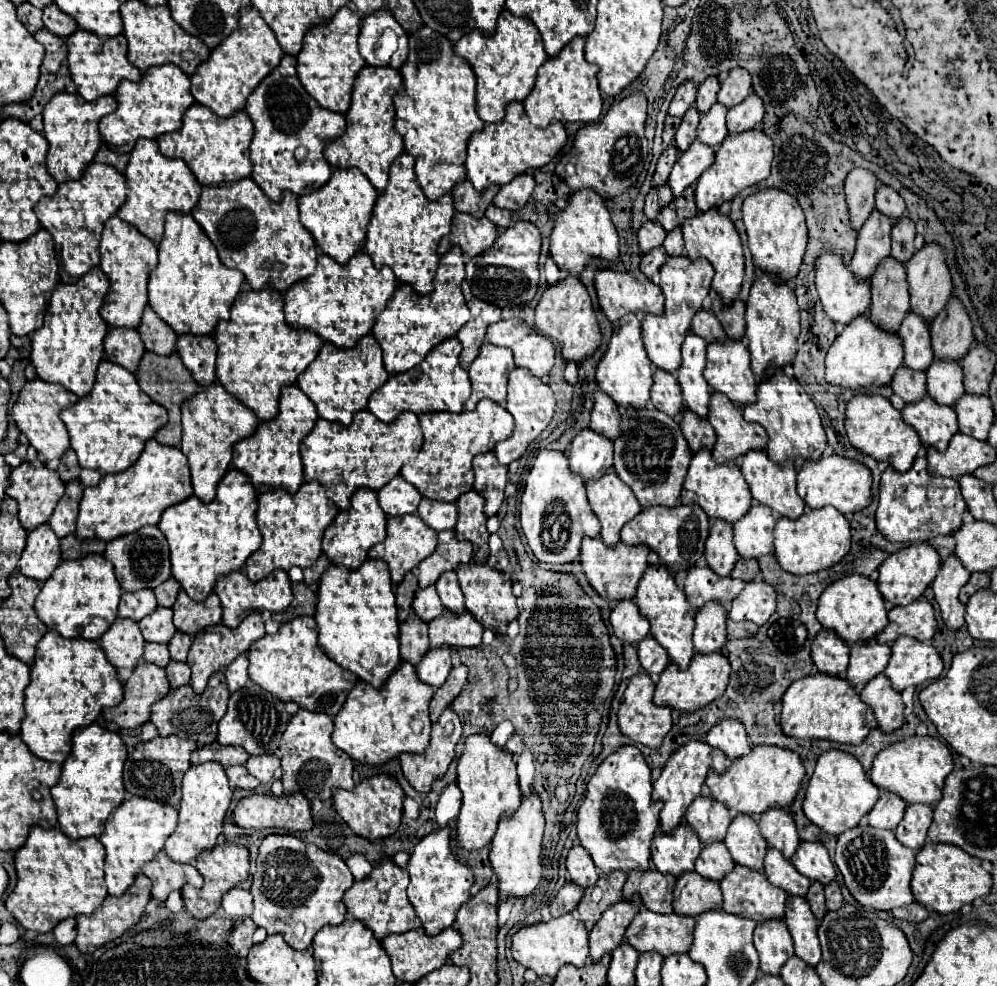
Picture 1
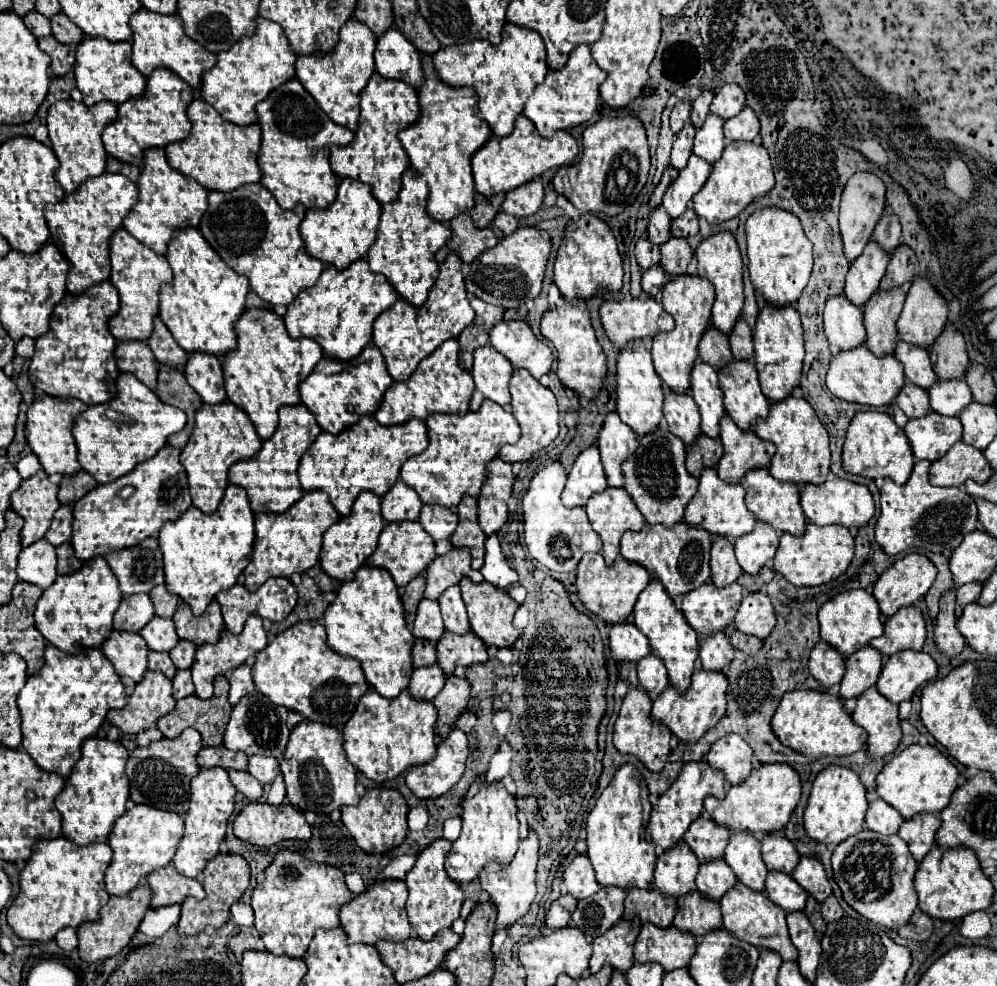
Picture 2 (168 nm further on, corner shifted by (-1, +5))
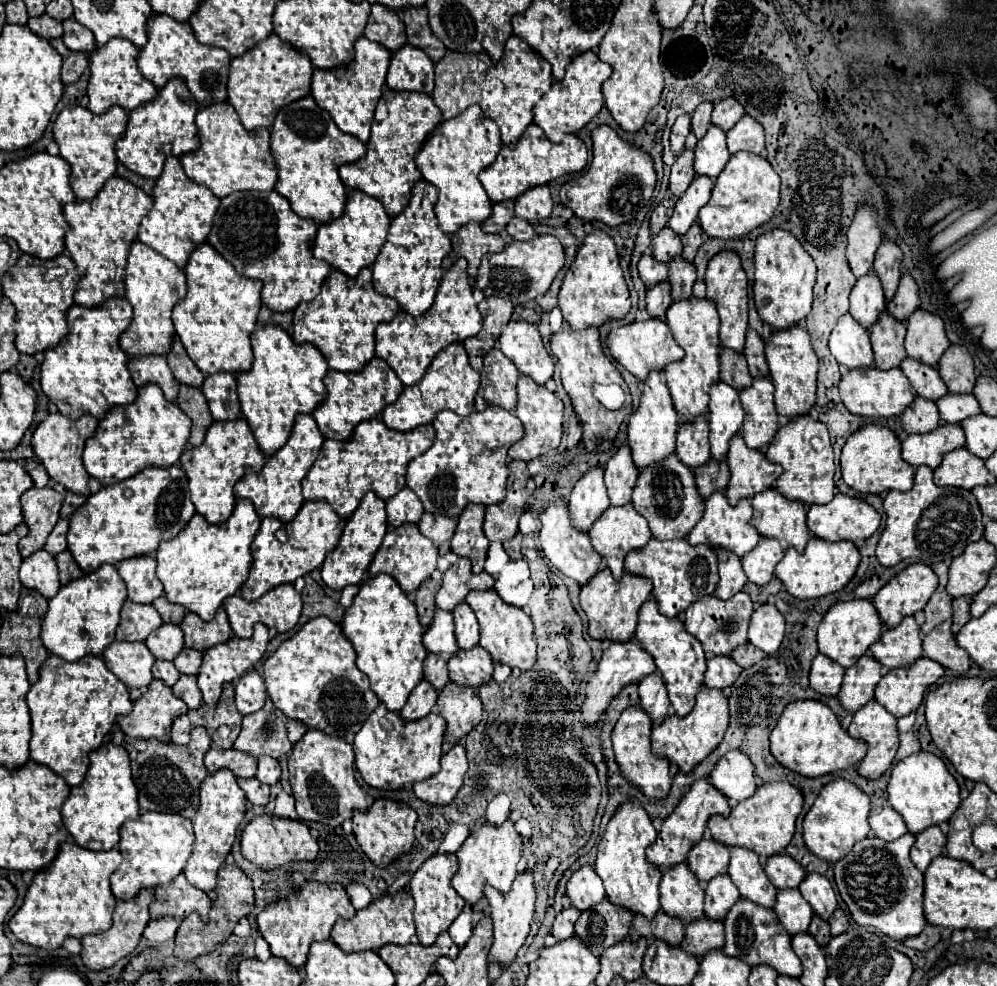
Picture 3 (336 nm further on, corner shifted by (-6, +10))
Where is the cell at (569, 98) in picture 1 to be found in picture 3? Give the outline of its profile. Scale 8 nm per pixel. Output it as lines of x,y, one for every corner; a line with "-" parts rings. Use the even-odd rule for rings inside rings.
589,50
579,54
567,66
565,78
561,82
553,82
551,88
541,96
541,100
533,108
533,122
547,134
551,142
561,142
563,134
573,134
581,130
603,106
601,84
611,76
611,66
601,62
599,56

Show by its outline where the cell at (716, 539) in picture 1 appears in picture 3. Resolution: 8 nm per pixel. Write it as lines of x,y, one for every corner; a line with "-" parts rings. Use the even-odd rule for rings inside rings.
715,550
717,558
719,558
719,584
715,594
721,600
729,600
733,594
737,594
745,582
745,570
741,568
741,558
733,556
733,552
723,552
723,550

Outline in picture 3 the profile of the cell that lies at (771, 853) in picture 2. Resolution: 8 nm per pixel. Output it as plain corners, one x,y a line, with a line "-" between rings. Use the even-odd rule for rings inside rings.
789,854
769,856
765,862
765,872
777,888
795,888
807,874
803,866

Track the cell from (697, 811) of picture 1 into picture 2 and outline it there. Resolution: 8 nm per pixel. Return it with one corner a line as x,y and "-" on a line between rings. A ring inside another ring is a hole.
702,815
686,831
684,843
690,847
690,851
698,857
700,863
706,863
724,855
728,837
730,833
726,829
716,829
716,825
712,825
712,821
708,821
708,817

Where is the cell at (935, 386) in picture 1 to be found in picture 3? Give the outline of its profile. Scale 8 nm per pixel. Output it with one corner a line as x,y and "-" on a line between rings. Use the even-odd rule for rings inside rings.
949,392
949,394
945,394
945,398
937,400
937,408
939,408
941,420
949,422
949,424
959,424
961,420
981,412
977,398
973,394
957,396
953,392

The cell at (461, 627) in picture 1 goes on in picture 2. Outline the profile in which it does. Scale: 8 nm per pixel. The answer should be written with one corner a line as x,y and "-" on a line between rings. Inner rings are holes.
468,631
464,637
456,637
454,633
444,633
444,641
436,645
438,665
446,675
452,675
456,667
470,667
474,663
486,663
486,645

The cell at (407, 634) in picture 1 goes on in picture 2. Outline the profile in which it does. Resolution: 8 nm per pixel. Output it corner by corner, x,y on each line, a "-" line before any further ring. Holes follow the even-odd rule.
416,639
416,645
412,649
412,659
414,659
414,667
434,665
436,663
436,645
432,645
430,641

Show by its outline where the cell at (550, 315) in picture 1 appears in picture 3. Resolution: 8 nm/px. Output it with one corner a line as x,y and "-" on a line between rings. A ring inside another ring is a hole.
561,328
557,334
551,336
551,352
559,360
563,388
571,396
575,412
579,416
579,422
583,424
583,444
585,444
585,448
589,452
597,452
597,450
601,452
601,450
611,448
613,438
615,438
615,434
619,430
619,424
625,420
629,404
625,404
621,410
607,410
593,396
593,386
613,382
613,384
619,384
625,390
627,400
631,400
631,398
629,398
629,390
627,390
625,380
621,378
619,370
613,366
613,362
605,356
605,352
601,348
597,328
585,328
581,332
573,332
573,328

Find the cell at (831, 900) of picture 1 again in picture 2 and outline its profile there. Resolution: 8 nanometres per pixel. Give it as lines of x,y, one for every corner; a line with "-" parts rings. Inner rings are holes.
828,897
828,901
824,901
822,905
822,917
826,923
832,923
832,921
838,921
842,917
842,907
838,905
836,897

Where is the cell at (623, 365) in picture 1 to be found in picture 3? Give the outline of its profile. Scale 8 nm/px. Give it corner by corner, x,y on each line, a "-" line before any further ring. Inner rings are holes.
649,372
649,380
643,380
641,390
641,402
633,416
629,416
627,424
627,440
633,452
633,460
639,468
645,468
653,462
661,462
665,456
669,456
675,450
675,432
679,414
671,402
671,394
667,384
661,378
661,372

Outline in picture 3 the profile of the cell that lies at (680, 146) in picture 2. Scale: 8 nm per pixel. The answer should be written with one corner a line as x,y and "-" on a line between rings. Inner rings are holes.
685,148
681,152
681,156
677,156
675,164
671,166
671,178
669,178
669,190
675,198
679,198
685,188
691,184
695,176
695,170
693,170
693,150

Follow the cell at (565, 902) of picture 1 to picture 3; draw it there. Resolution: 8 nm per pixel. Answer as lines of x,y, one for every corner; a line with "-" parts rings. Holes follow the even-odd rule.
571,906
563,908
563,910
557,914
555,922
553,922
551,934
553,934
557,940
565,940
565,938
573,936
573,924
575,924
575,920
579,918
579,914
581,914
581,912
577,912
577,908
571,908

